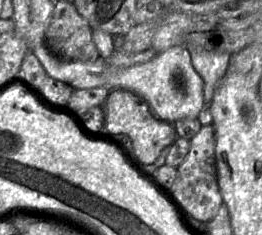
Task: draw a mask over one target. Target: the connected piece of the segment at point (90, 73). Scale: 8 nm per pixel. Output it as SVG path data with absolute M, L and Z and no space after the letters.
M41 44L29 51L32 51L38 58L48 76L68 84L74 90L96 87L130 90L144 99L147 107L150 108L150 113L172 124L181 119L196 119L204 105L203 80L193 68L190 53L185 46L171 47L164 52L158 53L149 62L132 67L112 66L100 57L94 62L63 62L55 58L45 44Z

